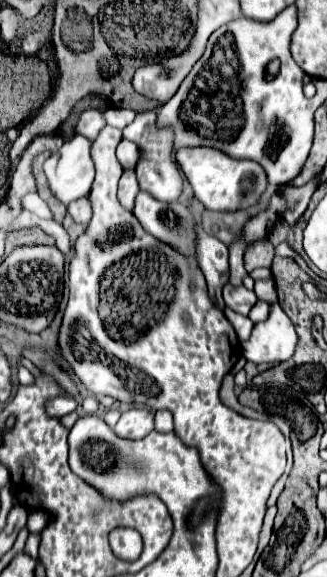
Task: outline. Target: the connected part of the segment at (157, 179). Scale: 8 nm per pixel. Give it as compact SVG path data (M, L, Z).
M145 111L145 113L137 113L137 117L133 119L133 123L129 123L123 129L123 139L137 143L143 149L143 157L141 163L137 163L137 179L139 179L139 187L143 191L147 191L149 195L153 195L159 201L177 201L177 197L181 195L183 189L183 175L173 159L173 151L171 151L171 143L169 143L169 131L161 131L155 125L155 111Z

